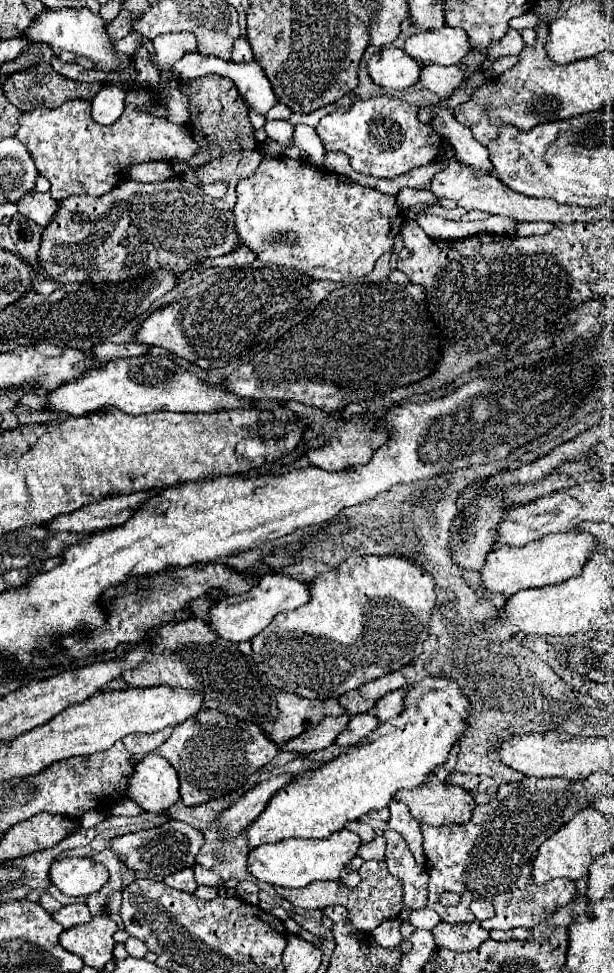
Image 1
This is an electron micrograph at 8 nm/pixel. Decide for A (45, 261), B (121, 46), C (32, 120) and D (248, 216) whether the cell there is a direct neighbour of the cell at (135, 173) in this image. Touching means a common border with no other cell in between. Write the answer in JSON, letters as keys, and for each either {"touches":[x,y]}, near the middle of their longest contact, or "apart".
{"A":{"touches":[149,181]},"B":"apart","C":{"touches":[144,162]},"D":"apart"}

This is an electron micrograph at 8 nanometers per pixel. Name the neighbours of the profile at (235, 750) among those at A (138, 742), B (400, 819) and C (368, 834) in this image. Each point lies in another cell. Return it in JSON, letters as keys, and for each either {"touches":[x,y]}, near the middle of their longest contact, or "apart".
{"A":{"touches":[165,740]},"B":"apart","C":"apart"}

